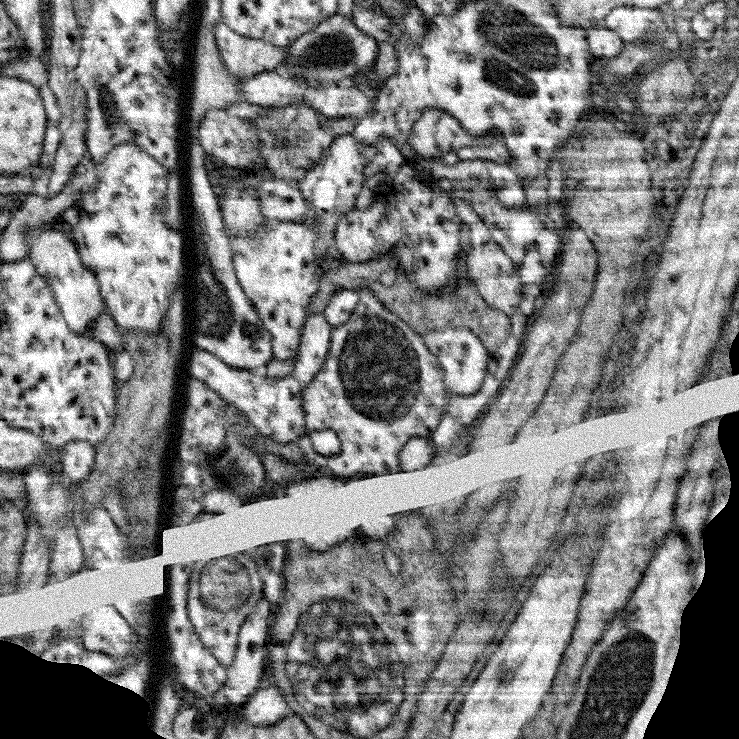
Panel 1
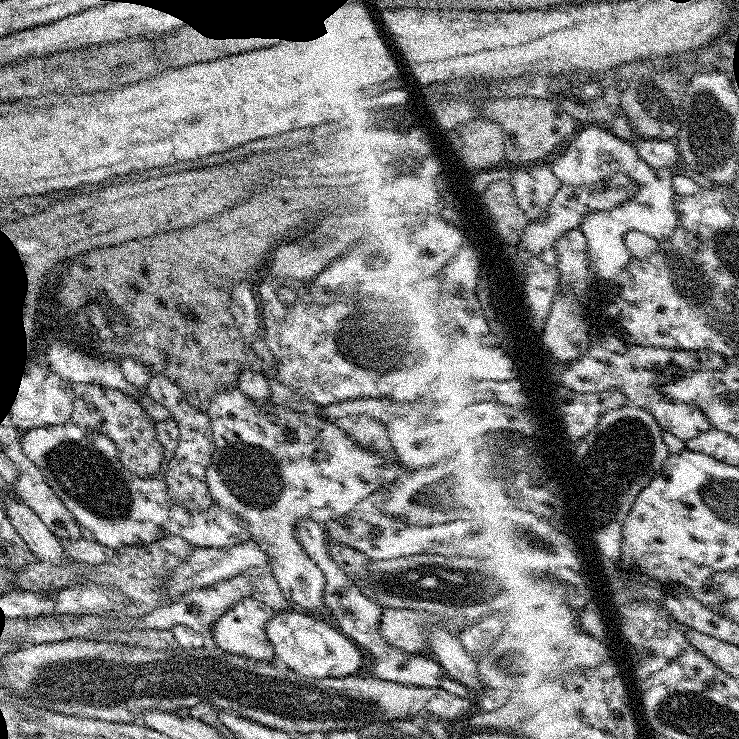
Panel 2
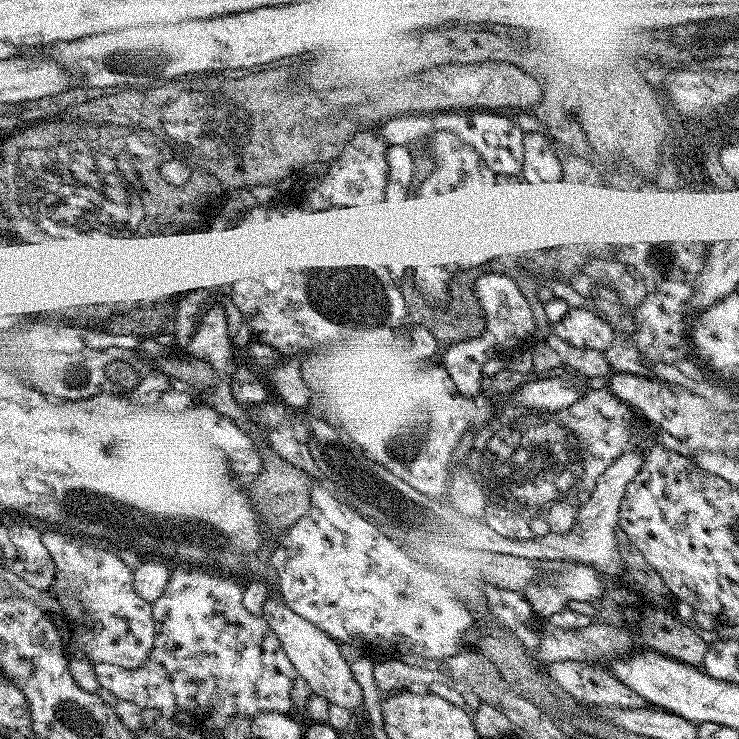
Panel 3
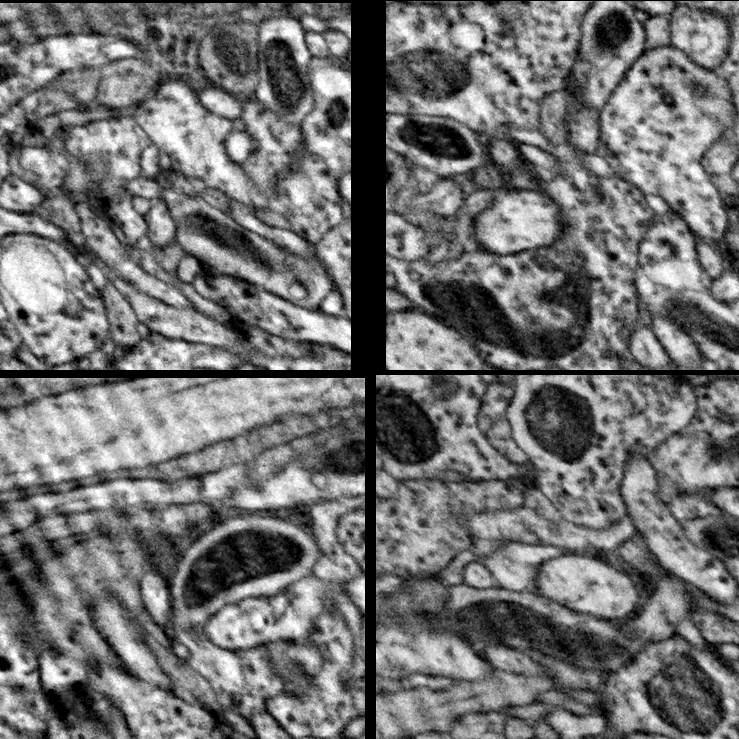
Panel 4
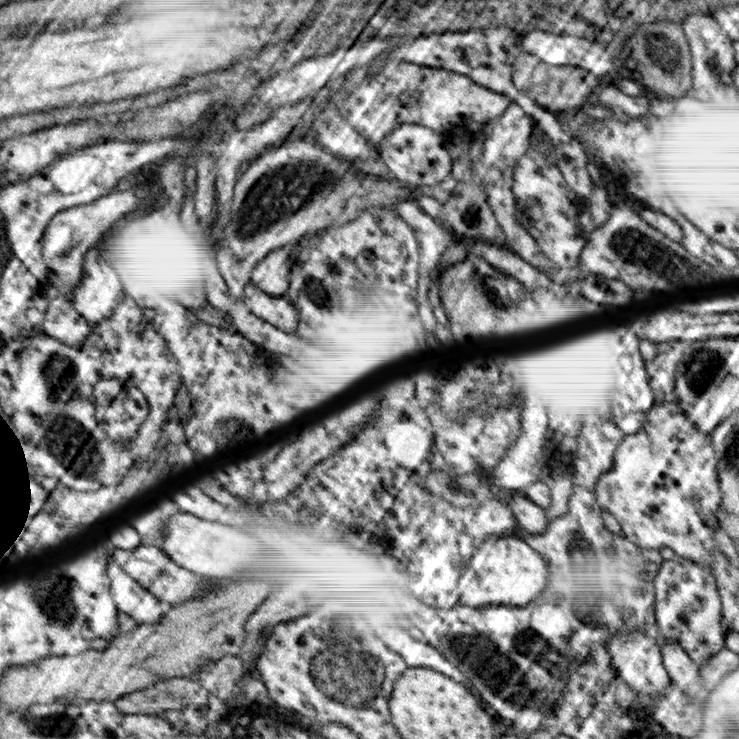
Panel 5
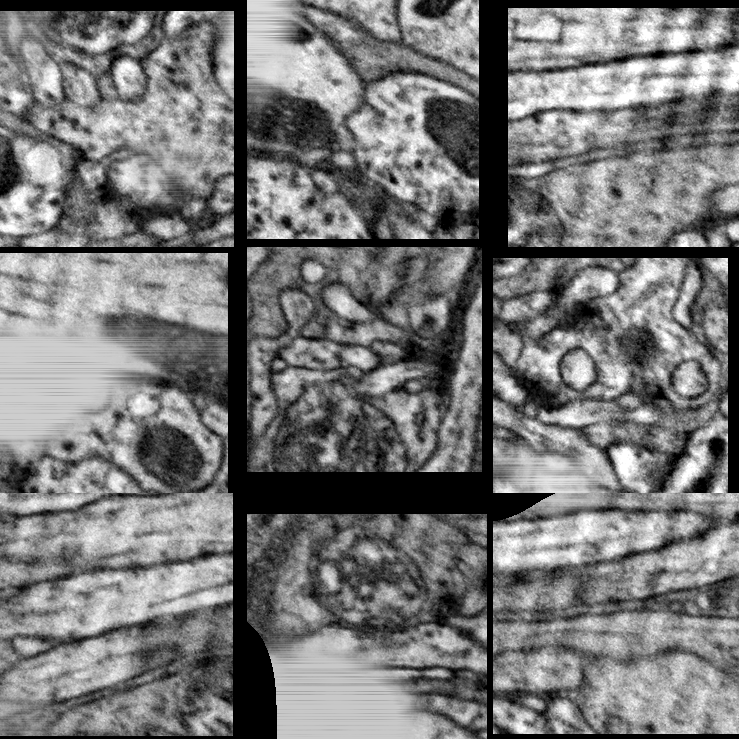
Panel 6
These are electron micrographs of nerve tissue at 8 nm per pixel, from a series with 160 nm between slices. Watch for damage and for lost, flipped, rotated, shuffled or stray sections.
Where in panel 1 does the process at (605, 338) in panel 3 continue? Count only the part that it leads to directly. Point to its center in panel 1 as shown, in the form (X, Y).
(436, 131)

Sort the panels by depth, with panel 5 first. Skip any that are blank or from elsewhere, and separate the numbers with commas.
5, 4, 2, 1, 3, 6

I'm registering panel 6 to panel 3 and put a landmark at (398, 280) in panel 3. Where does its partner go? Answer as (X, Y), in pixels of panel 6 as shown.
(679, 325)

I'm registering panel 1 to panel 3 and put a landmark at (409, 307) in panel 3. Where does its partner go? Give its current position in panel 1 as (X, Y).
(395, 302)

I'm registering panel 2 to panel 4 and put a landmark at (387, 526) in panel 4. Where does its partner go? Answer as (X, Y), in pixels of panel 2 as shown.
(83, 585)

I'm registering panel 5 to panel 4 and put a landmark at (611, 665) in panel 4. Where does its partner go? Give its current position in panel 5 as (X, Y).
(266, 637)

